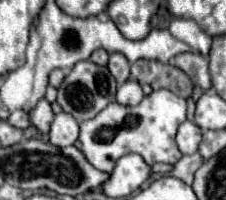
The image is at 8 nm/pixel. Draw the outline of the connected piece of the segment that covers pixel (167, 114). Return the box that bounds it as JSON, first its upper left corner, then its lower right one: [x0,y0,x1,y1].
[76,89,186,173]

